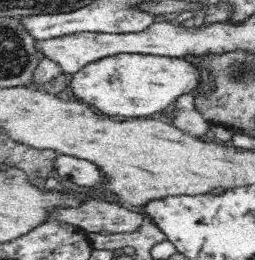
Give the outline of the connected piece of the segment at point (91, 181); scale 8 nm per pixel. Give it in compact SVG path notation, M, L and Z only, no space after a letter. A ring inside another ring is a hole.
M63 154L56 158L53 169L56 169L63 179L82 187L96 187L102 179L100 171L96 169L96 164L70 155Z

